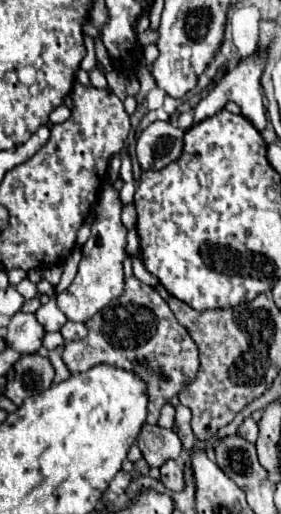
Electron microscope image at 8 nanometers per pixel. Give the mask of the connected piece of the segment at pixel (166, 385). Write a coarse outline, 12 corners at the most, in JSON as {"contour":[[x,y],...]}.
{"contour":[[134,276],[64,344],[72,374],[146,382],[146,424],[198,372],[198,346]]}

